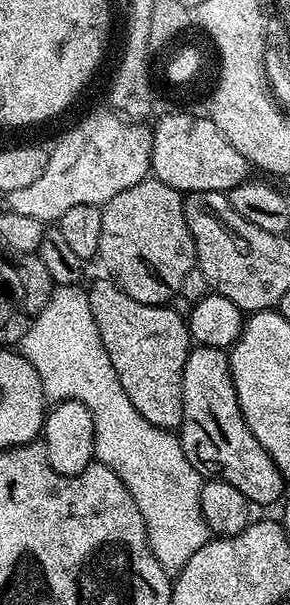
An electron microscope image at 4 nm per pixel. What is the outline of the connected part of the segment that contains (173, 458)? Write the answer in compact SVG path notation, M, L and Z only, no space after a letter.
M55 286L48 297L48 305L33 316L30 328L22 339L20 353L36 369L40 377L43 396L47 400L70 400L80 402L87 407L94 426L94 454L97 462L108 465L120 481L132 493L136 505L140 509L140 517L144 517L146 536L150 542L156 561L167 573L177 573L188 565L192 553L200 549L211 538L212 533L200 513L200 489L204 476L194 468L192 461L182 448L182 440L174 431L165 431L162 427L144 421L140 413L136 413L136 405L128 401L128 393L124 393L124 385L120 385L120 377L116 377L116 369L112 369L112 361L108 361L108 349L104 349L104 341L100 341L100 329L96 329L96 321L92 321L92 309L88 305L86 291L81 286Z

